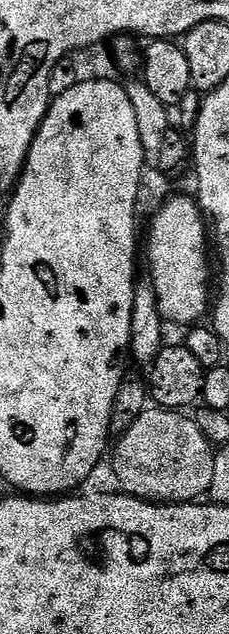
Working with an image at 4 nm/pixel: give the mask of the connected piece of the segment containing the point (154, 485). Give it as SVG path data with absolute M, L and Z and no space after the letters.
M148 408L114 443L115 474L119 477L118 489L133 498L144 498L147 502L170 504L172 502L194 502L202 499L213 484L213 444L197 428L194 417L183 412Z

